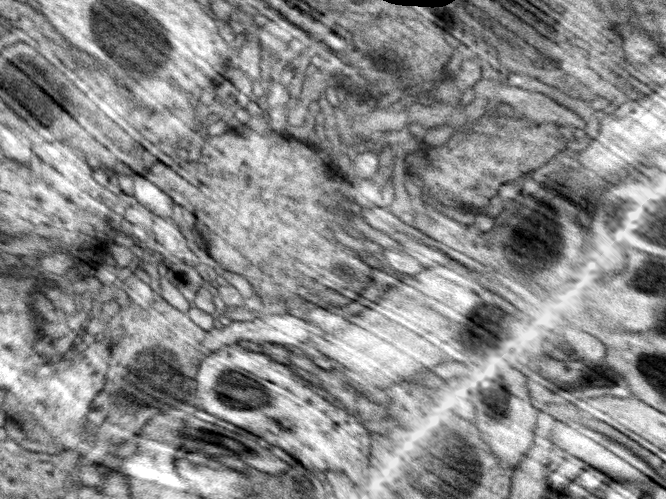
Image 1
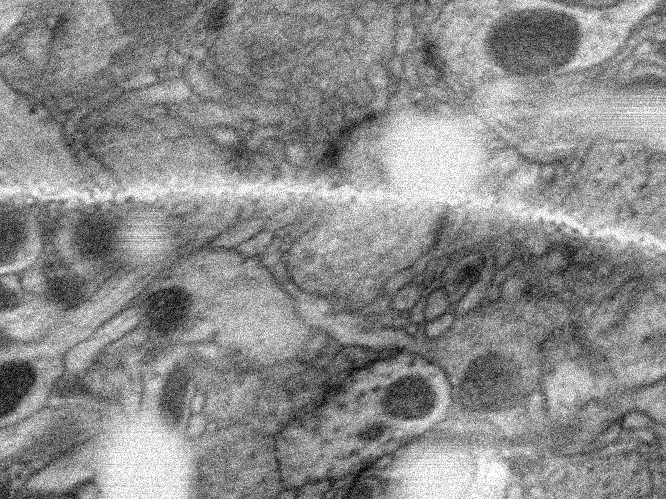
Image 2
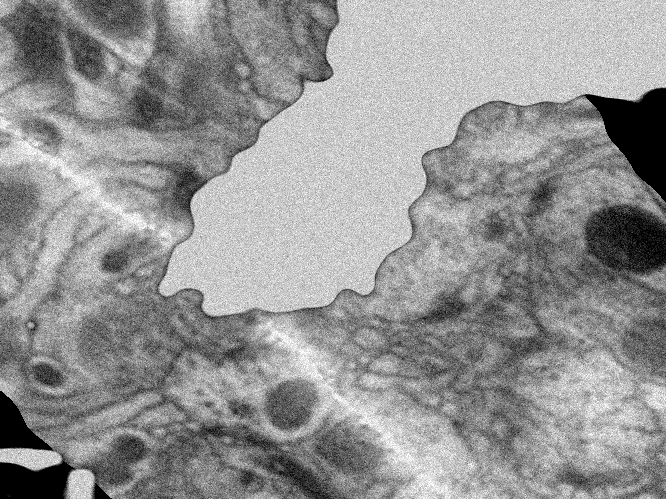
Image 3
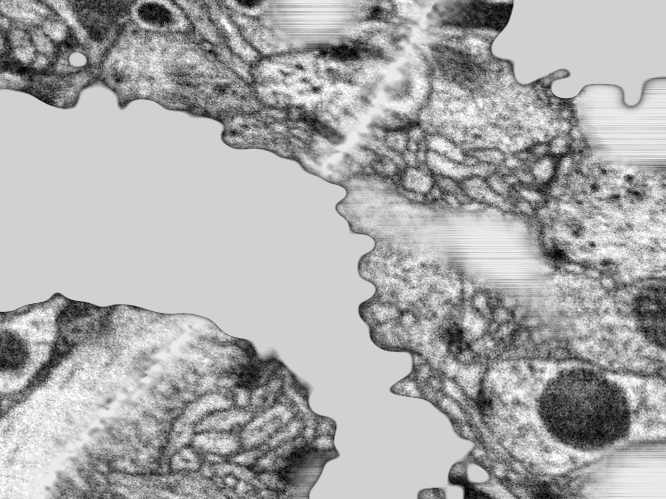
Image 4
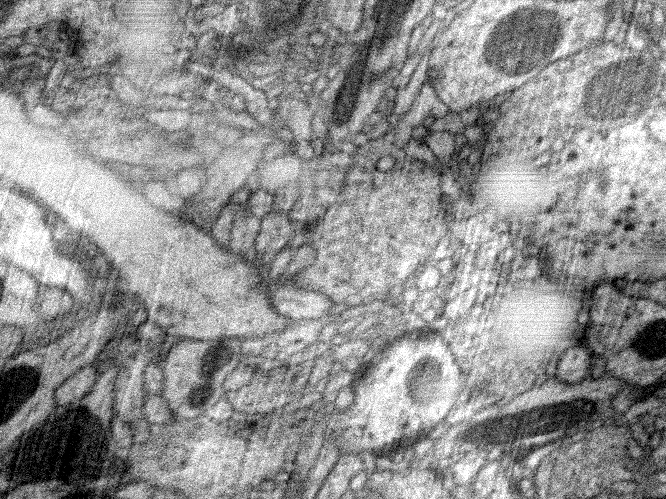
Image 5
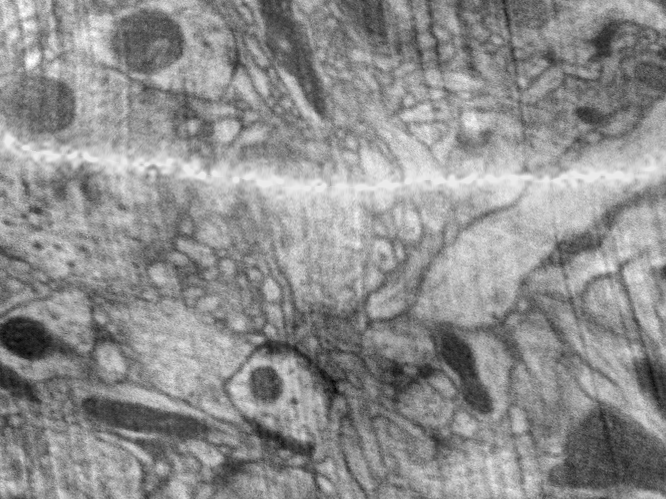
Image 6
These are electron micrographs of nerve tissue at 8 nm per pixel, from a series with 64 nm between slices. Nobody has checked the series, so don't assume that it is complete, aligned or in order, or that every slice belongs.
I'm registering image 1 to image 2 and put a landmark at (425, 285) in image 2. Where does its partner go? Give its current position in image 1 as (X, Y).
(214, 285)

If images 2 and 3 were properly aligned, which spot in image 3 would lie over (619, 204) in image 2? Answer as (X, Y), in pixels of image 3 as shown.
(574, 412)

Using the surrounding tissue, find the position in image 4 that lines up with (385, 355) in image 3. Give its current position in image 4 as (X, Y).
(435, 171)

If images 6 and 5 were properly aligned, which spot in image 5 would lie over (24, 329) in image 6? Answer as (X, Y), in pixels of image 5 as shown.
(656, 330)

